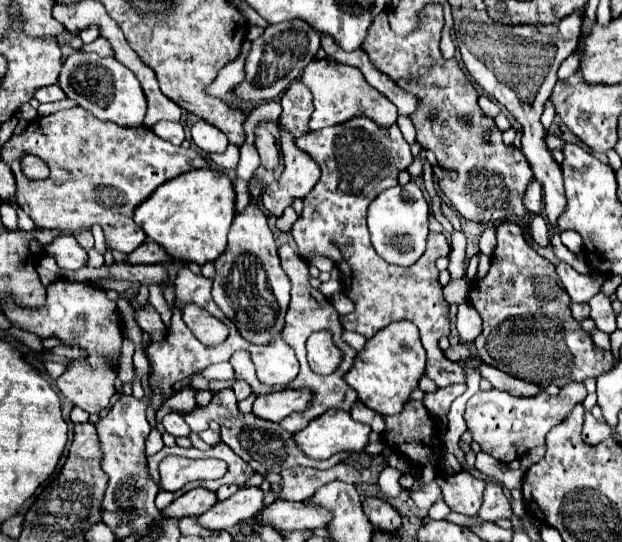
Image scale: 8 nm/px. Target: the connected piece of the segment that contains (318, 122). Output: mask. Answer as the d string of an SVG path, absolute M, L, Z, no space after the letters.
M325 58L323 62L309 62L309 66L305 68L301 82L311 90L313 94L313 104L315 104L315 112L311 116L311 130L321 130L325 126L337 126L341 122L347 122L355 116L367 116L371 120L375 120L379 126L389 128L395 124L397 120L397 108L395 104L391 104L383 94L379 94L373 86L367 84L365 76L355 68L355 66L347 66L341 64L333 58Z

